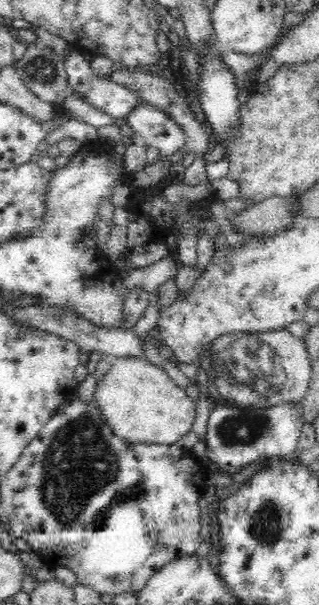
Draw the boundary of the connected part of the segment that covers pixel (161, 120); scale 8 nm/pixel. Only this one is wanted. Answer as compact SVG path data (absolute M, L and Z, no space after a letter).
M139 103L125 117L137 140L147 147L160 150L162 157L170 158L186 144L183 129L162 110L149 103Z

